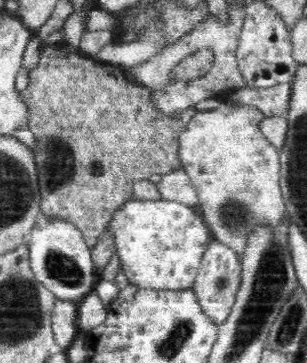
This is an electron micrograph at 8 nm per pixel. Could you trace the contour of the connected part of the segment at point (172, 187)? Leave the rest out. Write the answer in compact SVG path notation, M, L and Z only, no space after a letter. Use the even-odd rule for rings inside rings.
M182 167L165 173L156 186L163 201L176 201L192 208L199 203L197 190Z

